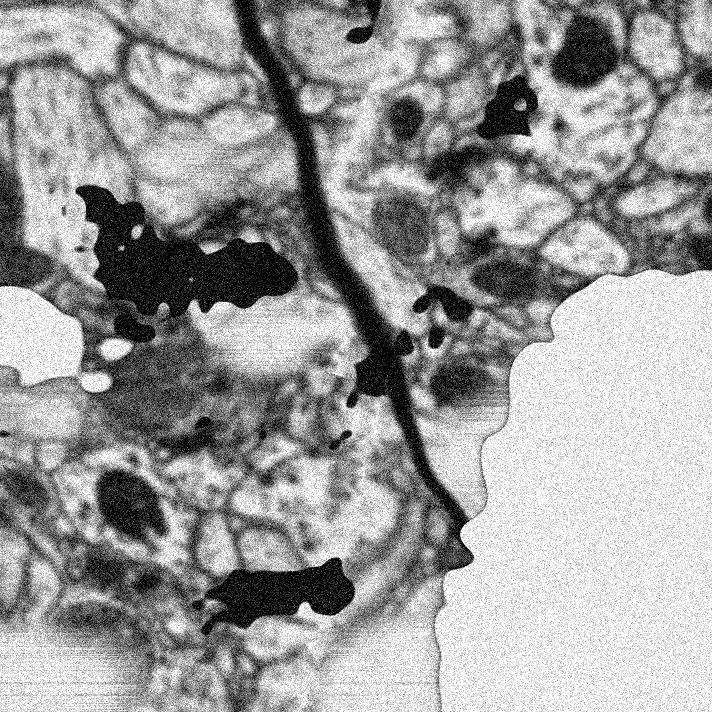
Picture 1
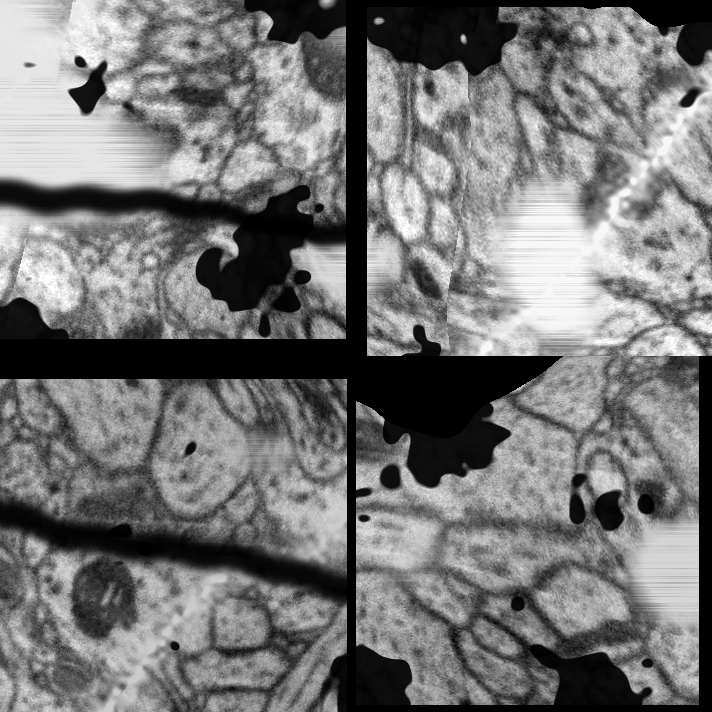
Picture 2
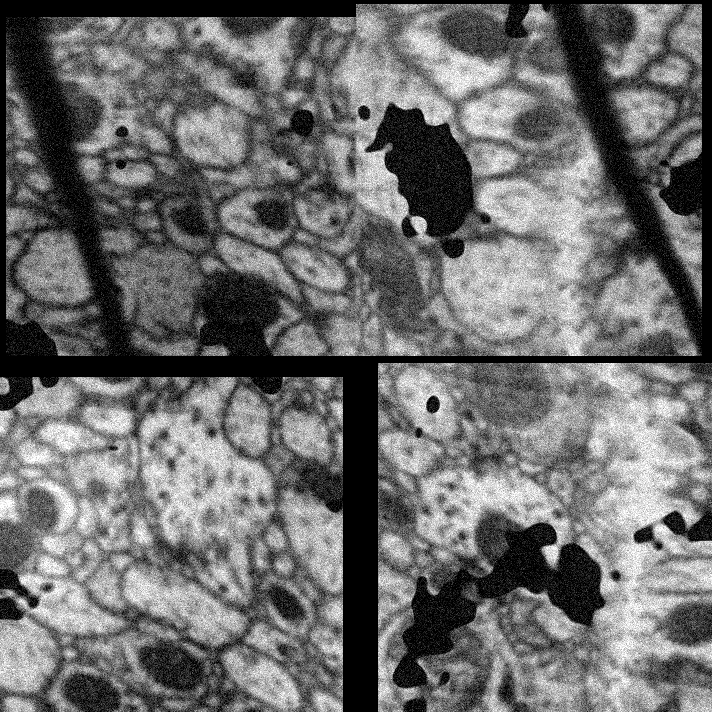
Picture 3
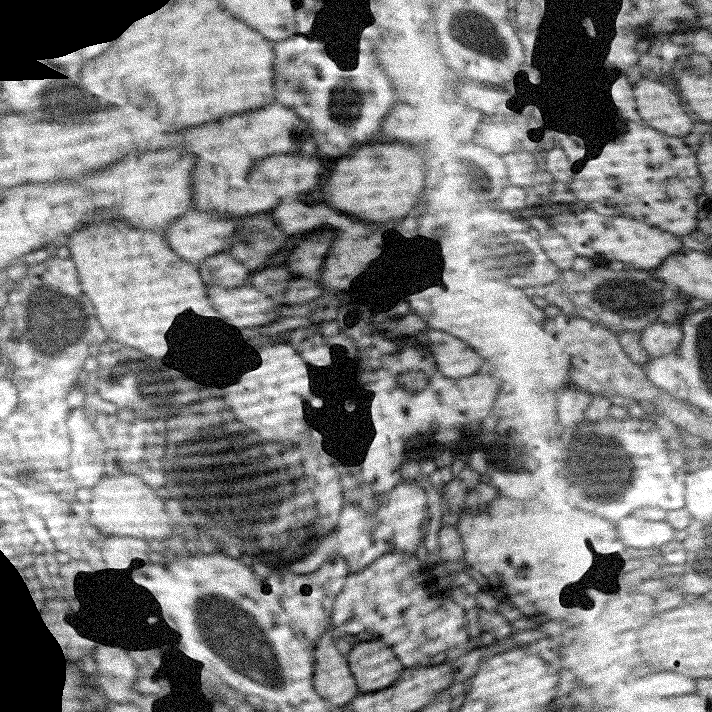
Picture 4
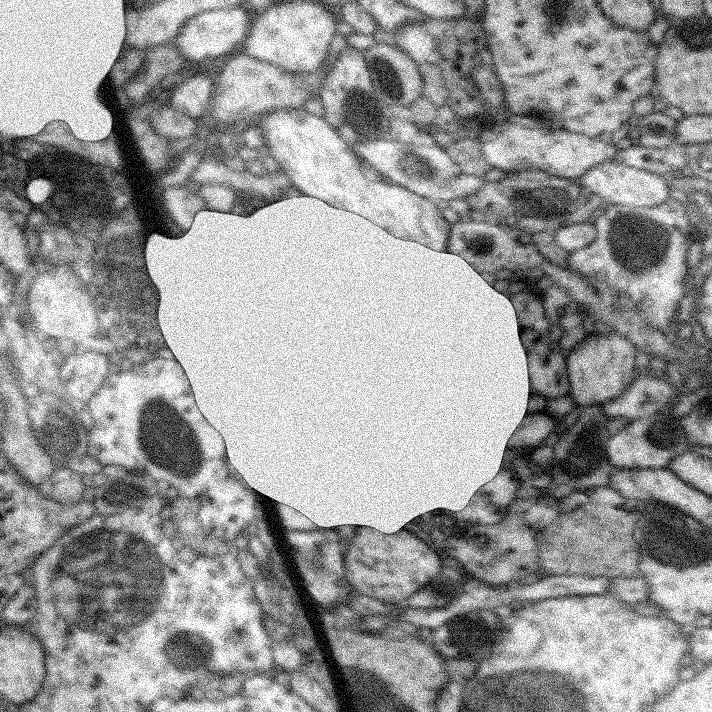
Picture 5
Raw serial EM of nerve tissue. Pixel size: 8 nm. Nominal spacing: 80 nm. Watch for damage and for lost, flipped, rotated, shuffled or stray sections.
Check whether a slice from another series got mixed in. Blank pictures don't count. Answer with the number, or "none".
none

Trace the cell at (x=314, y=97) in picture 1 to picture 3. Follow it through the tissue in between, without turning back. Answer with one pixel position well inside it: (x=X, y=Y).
(x=674, y=71)

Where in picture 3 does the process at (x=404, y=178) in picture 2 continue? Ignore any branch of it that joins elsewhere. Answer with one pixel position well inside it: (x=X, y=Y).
(x=70, y=437)

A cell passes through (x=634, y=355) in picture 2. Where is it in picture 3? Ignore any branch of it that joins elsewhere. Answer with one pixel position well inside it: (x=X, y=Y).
(x=265, y=679)

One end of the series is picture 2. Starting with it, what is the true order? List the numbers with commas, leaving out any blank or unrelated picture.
2, 1, 4, 5, 3

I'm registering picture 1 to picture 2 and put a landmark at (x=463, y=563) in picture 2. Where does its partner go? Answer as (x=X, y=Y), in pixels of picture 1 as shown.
(x=132, y=79)

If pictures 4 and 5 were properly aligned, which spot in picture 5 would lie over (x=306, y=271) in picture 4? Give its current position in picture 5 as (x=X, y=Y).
(x=189, y=100)

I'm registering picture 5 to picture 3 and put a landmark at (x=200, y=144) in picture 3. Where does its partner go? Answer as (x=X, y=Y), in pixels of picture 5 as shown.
(x=596, y=379)

